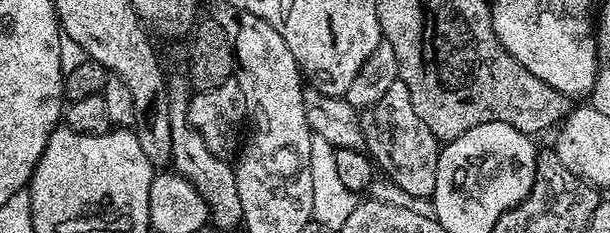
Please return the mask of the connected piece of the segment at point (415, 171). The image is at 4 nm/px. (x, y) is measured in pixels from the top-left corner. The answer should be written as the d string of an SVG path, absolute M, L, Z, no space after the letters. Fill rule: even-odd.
M402 80L394 82L378 103L361 113L361 118L363 145L373 163L396 184L397 191L413 197L433 197L440 142L416 114Z

